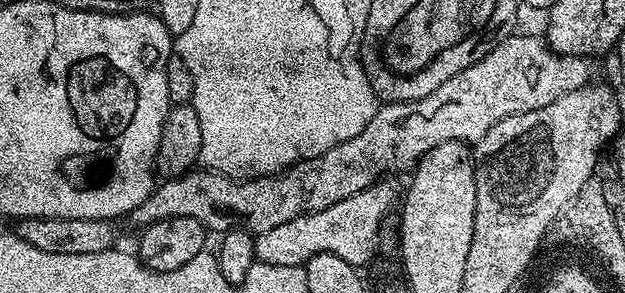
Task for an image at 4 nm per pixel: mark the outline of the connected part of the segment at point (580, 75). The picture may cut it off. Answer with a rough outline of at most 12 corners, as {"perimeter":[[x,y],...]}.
{"perimeter":[[503,37],[432,95],[269,177],[198,167],[128,221],[254,235],[548,107],[589,56]]}

